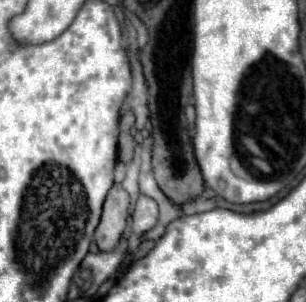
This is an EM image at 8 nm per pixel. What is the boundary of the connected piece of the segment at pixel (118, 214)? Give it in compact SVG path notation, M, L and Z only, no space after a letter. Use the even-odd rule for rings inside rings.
M118 183L112 185L112 189L108 191L106 201L104 201L102 219L94 231L94 241L102 251L110 251L118 245L122 231L126 227L128 205L130 205L128 193Z

